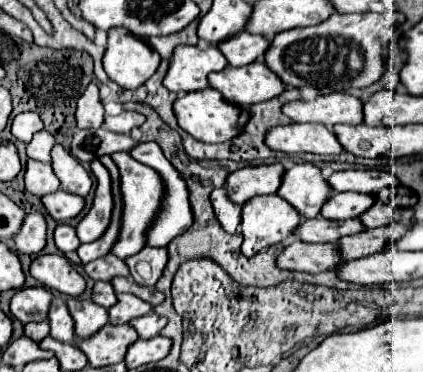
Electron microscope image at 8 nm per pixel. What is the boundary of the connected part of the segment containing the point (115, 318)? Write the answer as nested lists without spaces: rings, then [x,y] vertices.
[[[119,294],[119,304],[115,304],[115,308],[109,308],[109,322],[115,326],[127,324],[133,318],[141,318],[151,312],[153,312],[153,306],[143,302],[141,298],[133,294]]]

